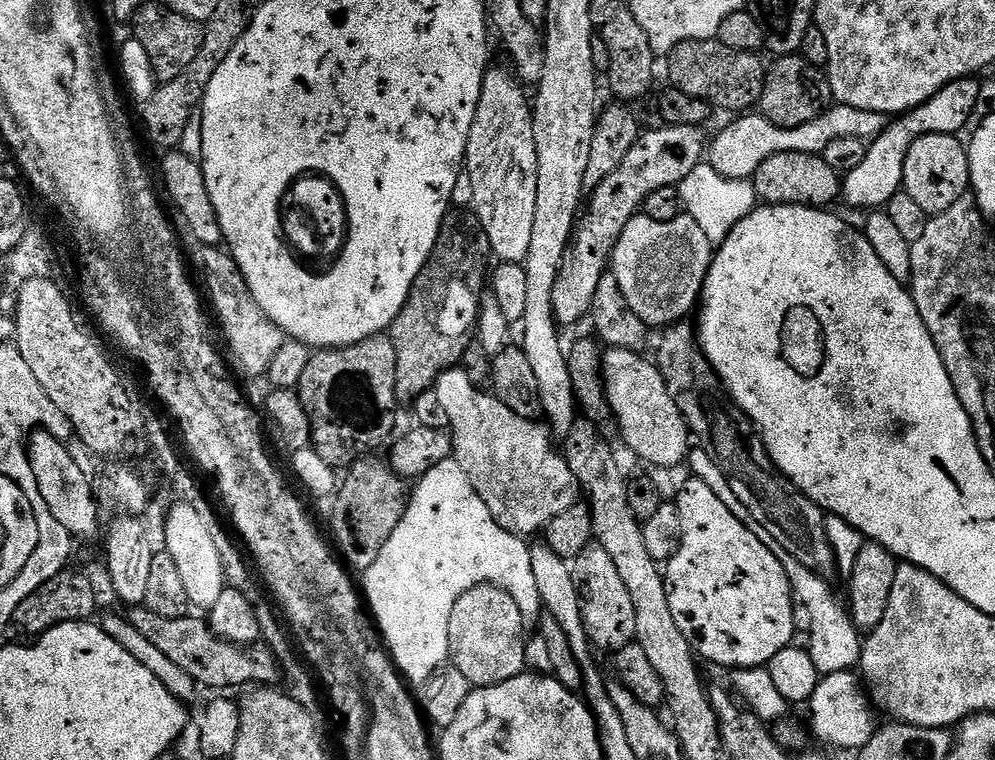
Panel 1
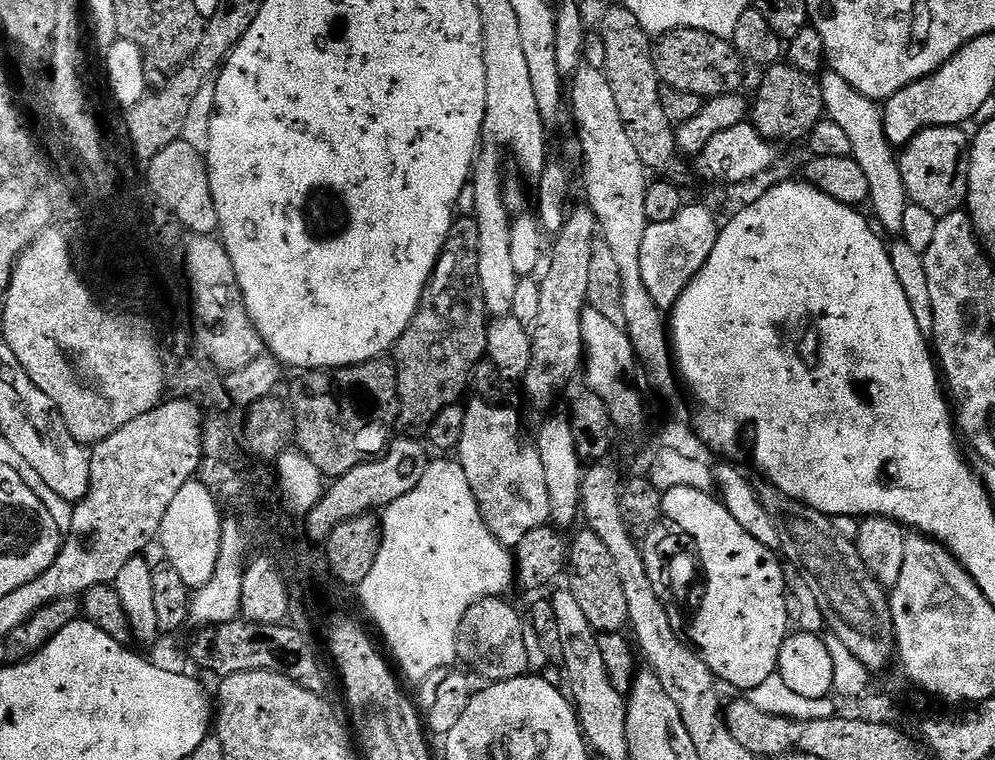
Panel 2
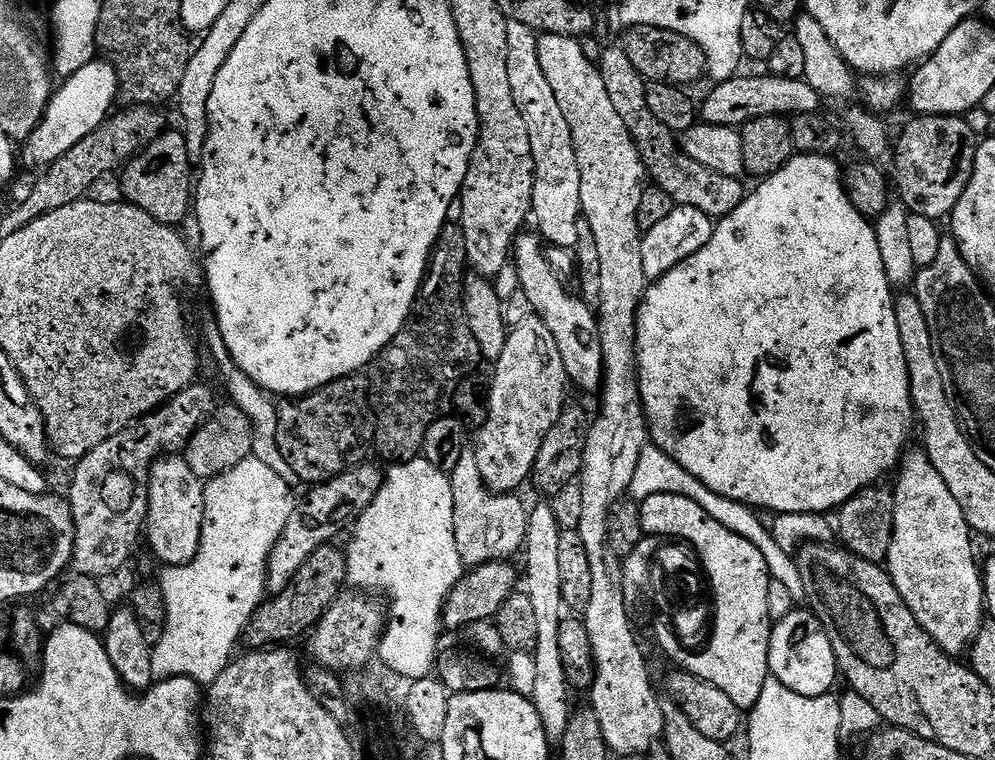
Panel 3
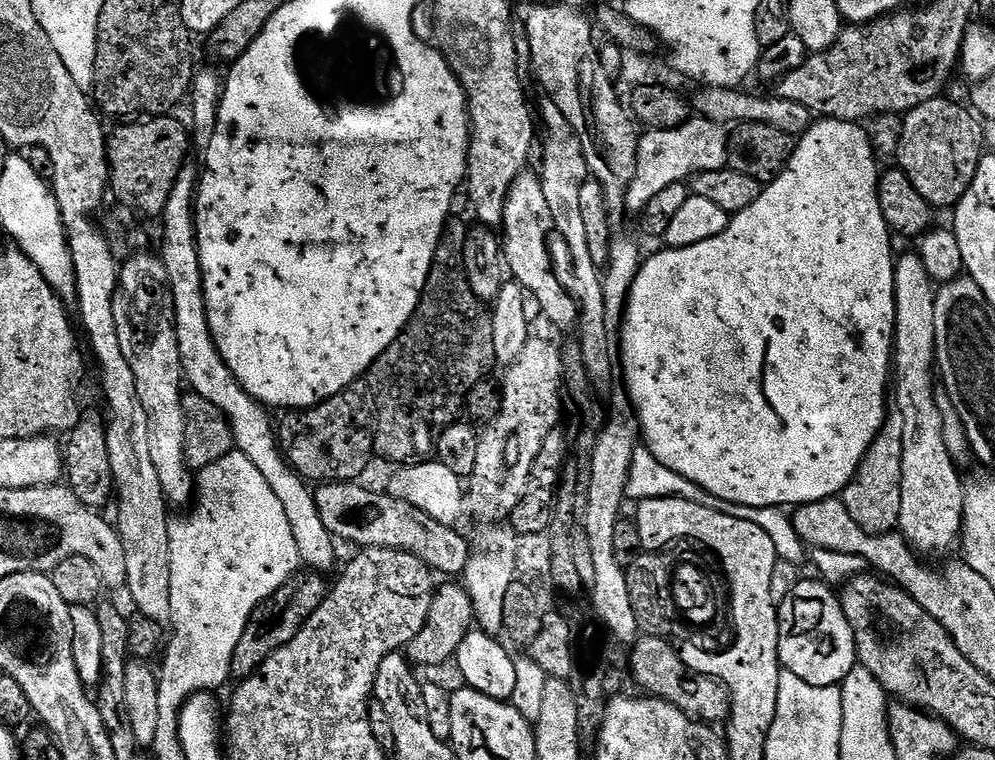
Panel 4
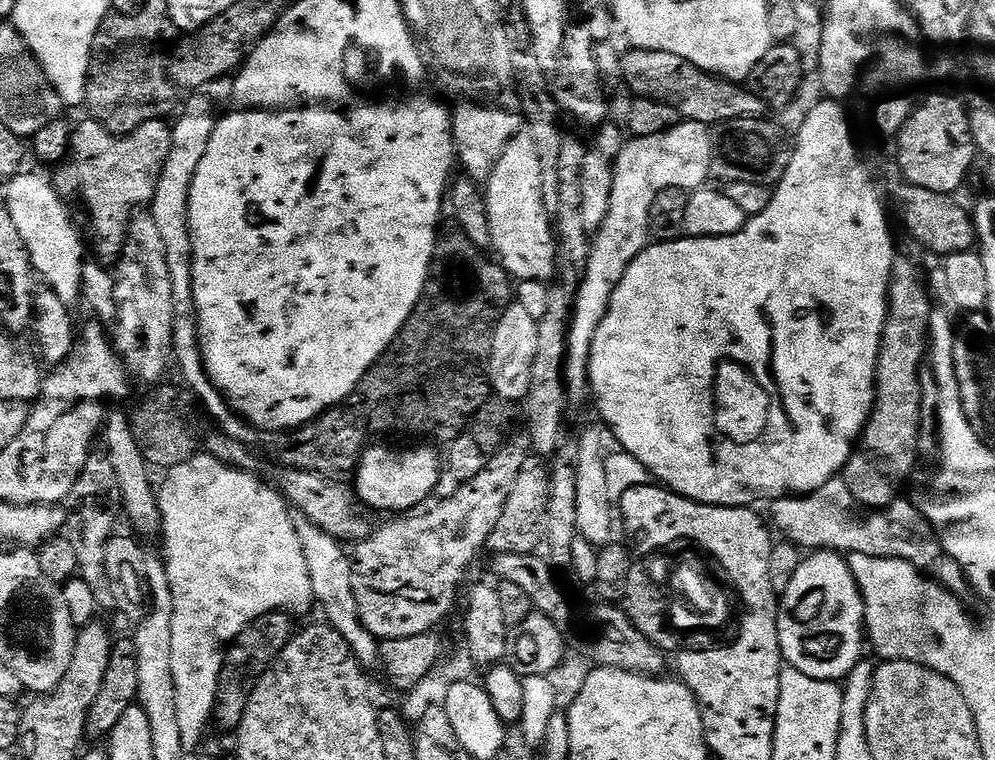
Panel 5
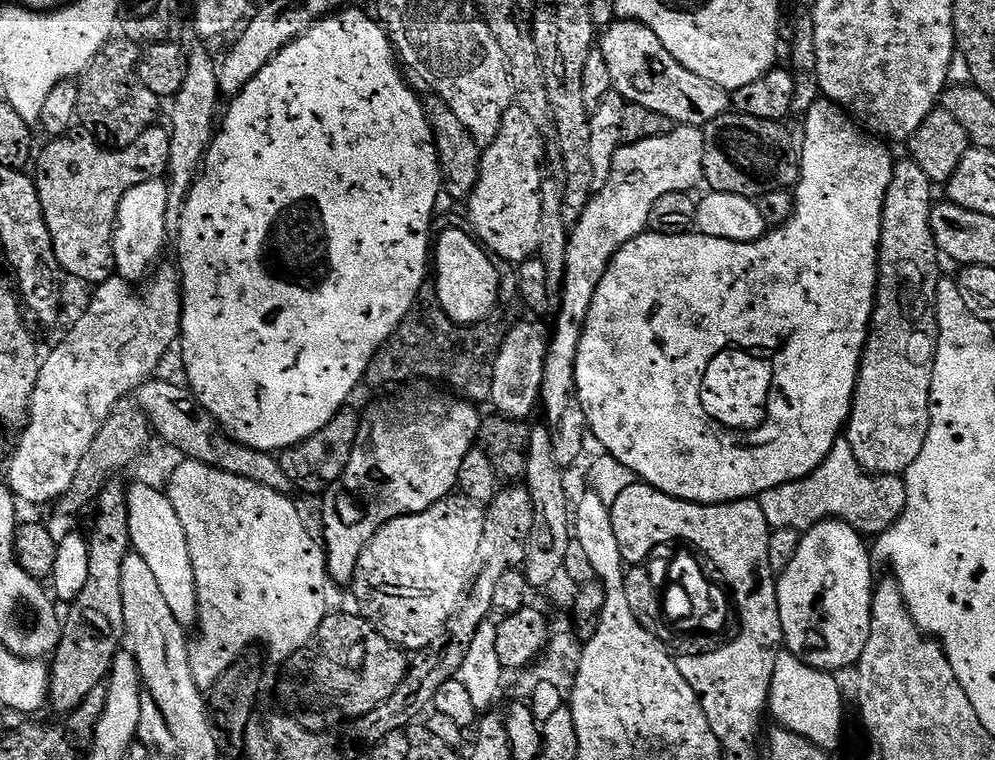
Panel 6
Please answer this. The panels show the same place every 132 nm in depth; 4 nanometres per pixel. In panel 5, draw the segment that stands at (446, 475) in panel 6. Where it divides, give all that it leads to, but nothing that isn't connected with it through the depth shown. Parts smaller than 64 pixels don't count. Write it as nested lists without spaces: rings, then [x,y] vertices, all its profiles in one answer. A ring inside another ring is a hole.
[[[373,443],[364,449],[360,467],[354,473],[354,491],[365,509],[388,514],[408,514],[419,509],[424,499],[440,487],[442,456],[432,448],[408,448],[399,452],[384,444]]]

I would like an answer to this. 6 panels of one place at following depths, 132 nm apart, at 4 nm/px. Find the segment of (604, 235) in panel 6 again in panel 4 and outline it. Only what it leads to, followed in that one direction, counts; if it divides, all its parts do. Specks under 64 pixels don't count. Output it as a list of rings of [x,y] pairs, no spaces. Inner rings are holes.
[[[689,118],[685,124],[665,132],[645,131],[638,146],[638,166],[634,170],[634,182],[626,194],[629,213],[643,213],[646,202],[654,198],[666,186],[691,181],[697,172],[722,170],[728,162],[728,137],[725,125],[712,120]]]

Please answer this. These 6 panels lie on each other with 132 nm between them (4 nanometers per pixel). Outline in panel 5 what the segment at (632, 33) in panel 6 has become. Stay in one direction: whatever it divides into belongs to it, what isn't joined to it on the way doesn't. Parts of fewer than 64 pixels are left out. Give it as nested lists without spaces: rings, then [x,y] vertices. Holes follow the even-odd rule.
[[[632,48],[623,53],[624,84],[637,97],[660,100],[679,110],[684,120],[719,126],[731,120],[755,120],[765,115],[765,101],[749,92],[747,87],[731,80],[709,76],[698,66],[658,50]]]

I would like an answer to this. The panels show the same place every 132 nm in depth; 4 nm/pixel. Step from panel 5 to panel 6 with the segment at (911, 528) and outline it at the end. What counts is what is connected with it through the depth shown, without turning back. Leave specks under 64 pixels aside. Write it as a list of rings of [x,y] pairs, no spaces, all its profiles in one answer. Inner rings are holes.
[[[844,438],[837,440],[821,468],[806,478],[766,490],[758,499],[771,529],[789,528],[803,534],[823,520],[841,520],[865,538],[878,537],[893,528],[908,501],[899,475],[866,472]]]

